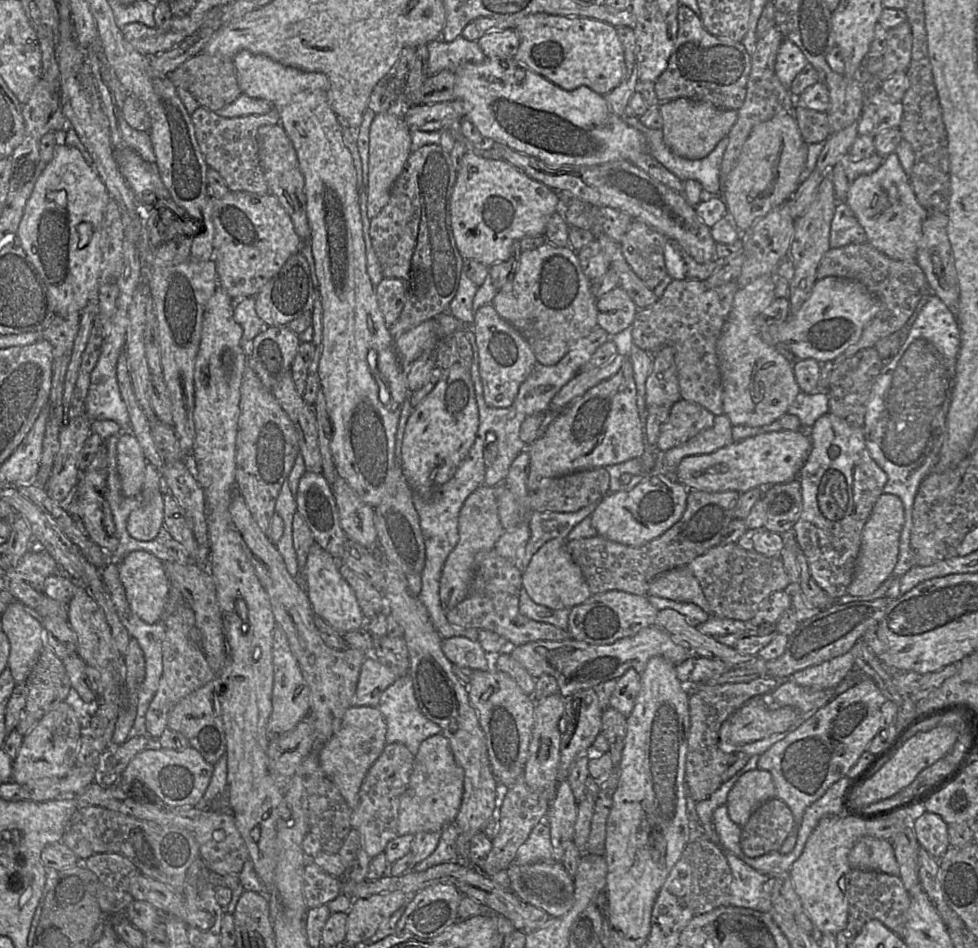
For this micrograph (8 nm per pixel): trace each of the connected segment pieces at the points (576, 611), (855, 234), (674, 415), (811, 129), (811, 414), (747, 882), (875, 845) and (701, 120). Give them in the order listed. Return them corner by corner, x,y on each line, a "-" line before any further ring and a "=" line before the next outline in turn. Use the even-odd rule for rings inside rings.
609,590
604,593
591,594
583,603
571,608
567,631
571,638
590,644
611,644
624,637
634,636
641,629
653,626
659,610
648,600
647,596
637,595
621,590
=
838,202
831,222
830,248
860,244
866,241
865,231
859,224
854,212
845,202
=
680,399
670,409
657,442
659,452
665,452
695,437
711,427
715,415
703,406
=
794,106
793,114
806,144
825,142
831,134
828,116
802,106
=
816,390
810,394
800,392
787,413
799,418
800,430
809,430
820,416
829,412
829,398
830,392
827,390
=
721,849
730,865
733,880
731,890
726,901
726,905
750,908
759,912
770,912
772,909
771,897
769,890
766,888
770,884
770,879
767,874
759,872
746,864
729,850
=
863,836
851,849
848,861
852,869
899,876
899,866
889,840
=
676,98
659,104
662,116
663,140
669,149
678,156
688,159
702,159
706,157
717,145
717,143
727,137
730,129
737,120
737,111
732,109
721,109
709,102
695,101
687,98

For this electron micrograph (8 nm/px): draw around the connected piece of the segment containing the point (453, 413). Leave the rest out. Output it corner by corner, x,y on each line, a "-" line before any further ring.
459,362
442,371
433,390
414,408
406,422
401,469
409,486
428,489
448,482
473,445
479,418
471,374

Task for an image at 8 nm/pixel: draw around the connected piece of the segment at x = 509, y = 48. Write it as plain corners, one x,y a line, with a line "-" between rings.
507,28
484,33
477,43
486,58
506,59
514,57
519,48
520,39
514,29

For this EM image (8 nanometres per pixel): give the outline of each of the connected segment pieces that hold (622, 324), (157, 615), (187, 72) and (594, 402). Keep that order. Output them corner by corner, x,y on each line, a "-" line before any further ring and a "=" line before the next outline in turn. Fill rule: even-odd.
617,286
597,299
597,326
614,336
632,326
637,310
627,292
=
136,550
119,561
118,571
119,578
125,588
127,601
133,612
148,624
161,621
170,590
164,562
147,551
=
204,52
181,64
168,75
168,78
176,88
190,92
199,106
215,112
233,103
242,94
237,83
233,60
=
626,359
614,376
573,401
564,414
549,424
543,436
524,450
530,456
527,479
530,492
544,480
640,458
645,452
645,436
637,409
631,361

